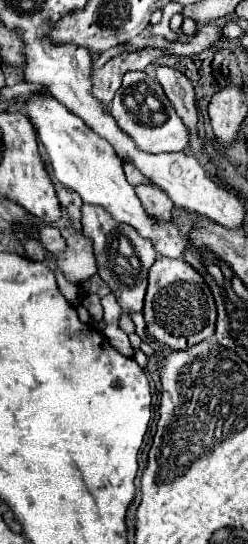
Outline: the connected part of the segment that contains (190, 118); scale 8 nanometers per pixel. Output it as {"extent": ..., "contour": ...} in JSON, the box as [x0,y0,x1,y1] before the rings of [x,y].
{"extent":[155,65,203,155],"contour":[[[167,65],[155,67],[155,77],[161,83],[165,95],[173,103],[177,115],[185,121],[185,125],[191,129],[191,151],[195,155],[203,153],[203,145],[197,137],[197,111],[195,111],[195,93],[191,81],[177,69]]]}

